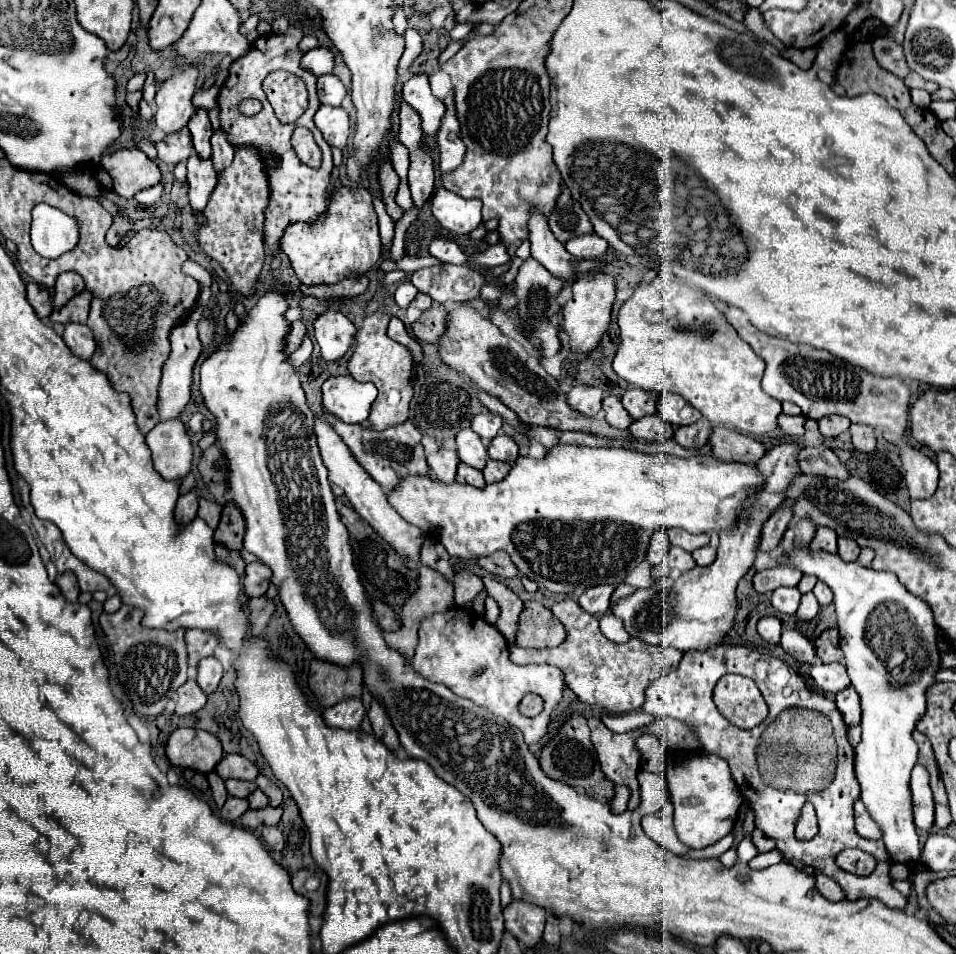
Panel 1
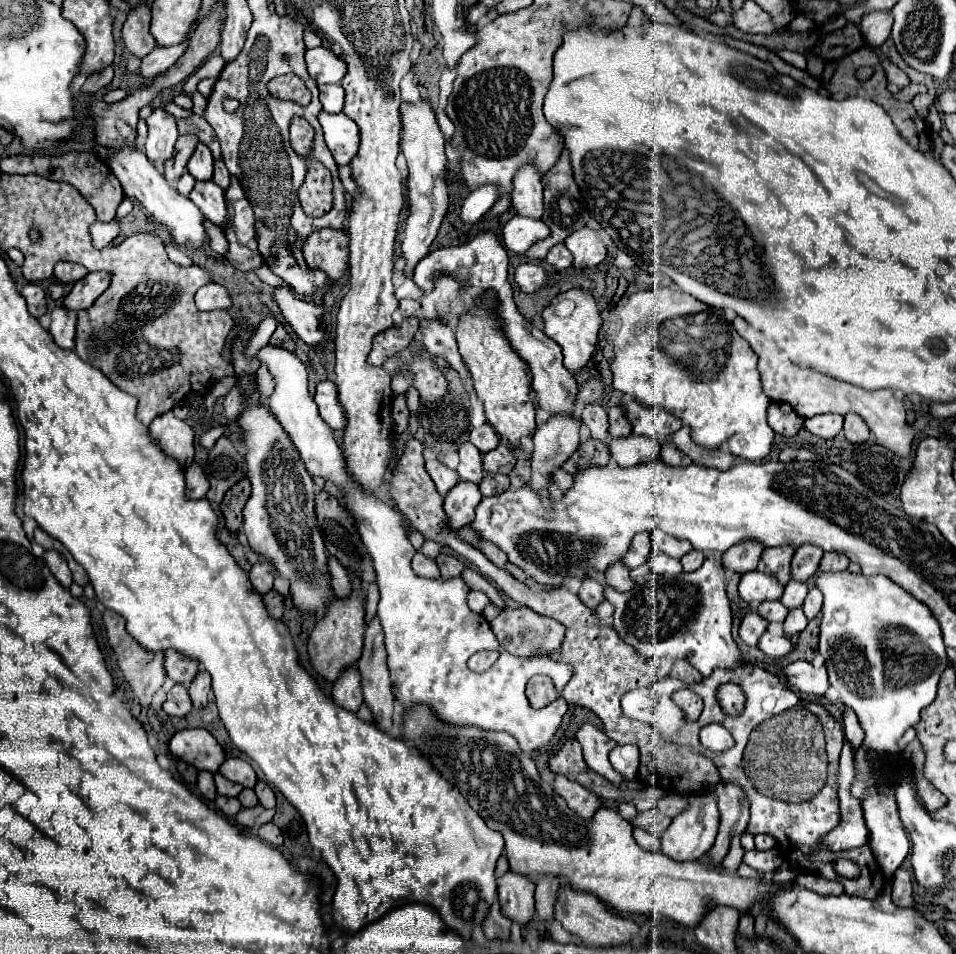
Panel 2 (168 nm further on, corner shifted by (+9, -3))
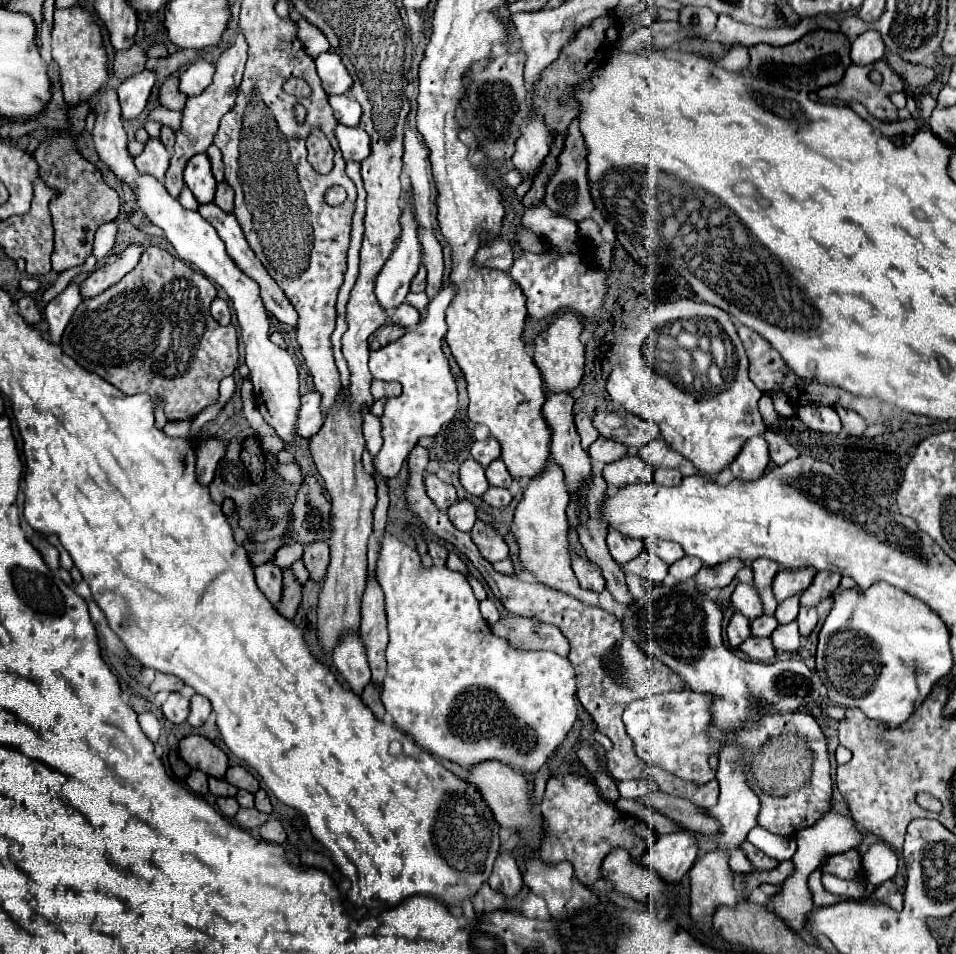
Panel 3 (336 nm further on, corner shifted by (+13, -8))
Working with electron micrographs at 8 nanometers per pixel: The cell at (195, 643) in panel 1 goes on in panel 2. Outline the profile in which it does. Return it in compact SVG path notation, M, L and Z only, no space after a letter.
M166 651L164 655L166 655L166 659L164 659L166 673L176 683L188 685L194 679L194 675L200 671L200 663L196 663L196 659L188 659L188 657L180 655L178 651Z

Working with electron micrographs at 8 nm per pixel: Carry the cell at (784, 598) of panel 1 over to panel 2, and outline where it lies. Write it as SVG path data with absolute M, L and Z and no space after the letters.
M764 601L758 607L758 613L766 619L766 621L784 621L788 615L788 609L780 603L780 601Z

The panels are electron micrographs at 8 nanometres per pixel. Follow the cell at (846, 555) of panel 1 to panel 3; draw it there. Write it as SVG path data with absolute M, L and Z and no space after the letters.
M818 572L814 576L814 582L808 590L804 590L800 594L800 606L818 606L818 602L826 596L830 596L838 584L840 584L840 574L832 574L832 572Z

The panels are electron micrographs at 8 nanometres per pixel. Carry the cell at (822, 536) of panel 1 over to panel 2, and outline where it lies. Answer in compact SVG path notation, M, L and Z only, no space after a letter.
M812 543L800 545L792 559L792 579L808 581L818 571L822 555L824 555L824 551L820 551L820 547L816 547Z

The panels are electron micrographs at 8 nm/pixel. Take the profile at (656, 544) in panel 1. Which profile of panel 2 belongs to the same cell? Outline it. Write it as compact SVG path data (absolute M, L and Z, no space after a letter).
M638 533L632 543L630 543L630 549L628 553L624 555L622 563L628 567L628 569L634 569L634 567L640 567L648 561L648 555L650 555L650 535L648 533Z

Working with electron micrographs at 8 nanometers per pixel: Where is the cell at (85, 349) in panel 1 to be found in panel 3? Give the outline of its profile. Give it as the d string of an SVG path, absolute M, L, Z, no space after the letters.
M72 280L64 292L60 292L54 300L48 302L46 320L48 320L48 326L50 326L50 336L56 344L60 342L62 332L64 332L66 324L70 322L70 318L72 318L76 306L80 304L80 300L82 300L80 284Z

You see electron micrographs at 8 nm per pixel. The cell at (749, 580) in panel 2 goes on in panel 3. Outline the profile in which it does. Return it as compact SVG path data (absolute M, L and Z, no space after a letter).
M738 584L732 592L732 598L730 598L732 606L742 612L748 620L754 620L762 614L762 602L758 598L758 592L752 584Z

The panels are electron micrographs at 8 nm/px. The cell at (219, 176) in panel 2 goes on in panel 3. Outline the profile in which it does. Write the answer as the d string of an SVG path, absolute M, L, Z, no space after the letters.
M226 182L218 184L214 204L216 204L218 208L222 208L224 212L232 212L232 210L234 210L234 192L232 192L232 188L230 188Z

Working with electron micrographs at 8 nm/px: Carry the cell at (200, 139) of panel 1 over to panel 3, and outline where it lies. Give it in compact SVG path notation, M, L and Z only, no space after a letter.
M196 154L190 158L186 170L184 170L184 182L196 196L200 204L210 204L214 202L214 192L216 192L216 180L212 176L210 160L206 154Z

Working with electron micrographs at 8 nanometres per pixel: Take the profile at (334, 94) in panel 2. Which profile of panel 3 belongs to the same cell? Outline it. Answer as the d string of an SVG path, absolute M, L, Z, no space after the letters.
M348 94L330 96L330 106L334 108L334 116L336 116L336 120L340 124L344 124L344 126L358 126L360 116L362 116L362 108L352 96L348 96Z

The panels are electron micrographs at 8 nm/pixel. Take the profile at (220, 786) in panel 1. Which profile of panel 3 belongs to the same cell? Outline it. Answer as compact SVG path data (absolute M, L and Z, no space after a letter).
M192 770L188 776L186 776L186 784L190 786L192 792L204 796L208 792L208 776L202 772L202 770Z

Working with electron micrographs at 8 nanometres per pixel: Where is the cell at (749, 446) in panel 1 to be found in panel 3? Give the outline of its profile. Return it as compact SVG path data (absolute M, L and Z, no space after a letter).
M652 440L650 444L646 444L644 448L638 450L638 456L644 462L652 464L654 468L676 468L682 472L682 476L696 474L696 468L692 466L692 462L682 458L678 452L670 450L664 440Z

